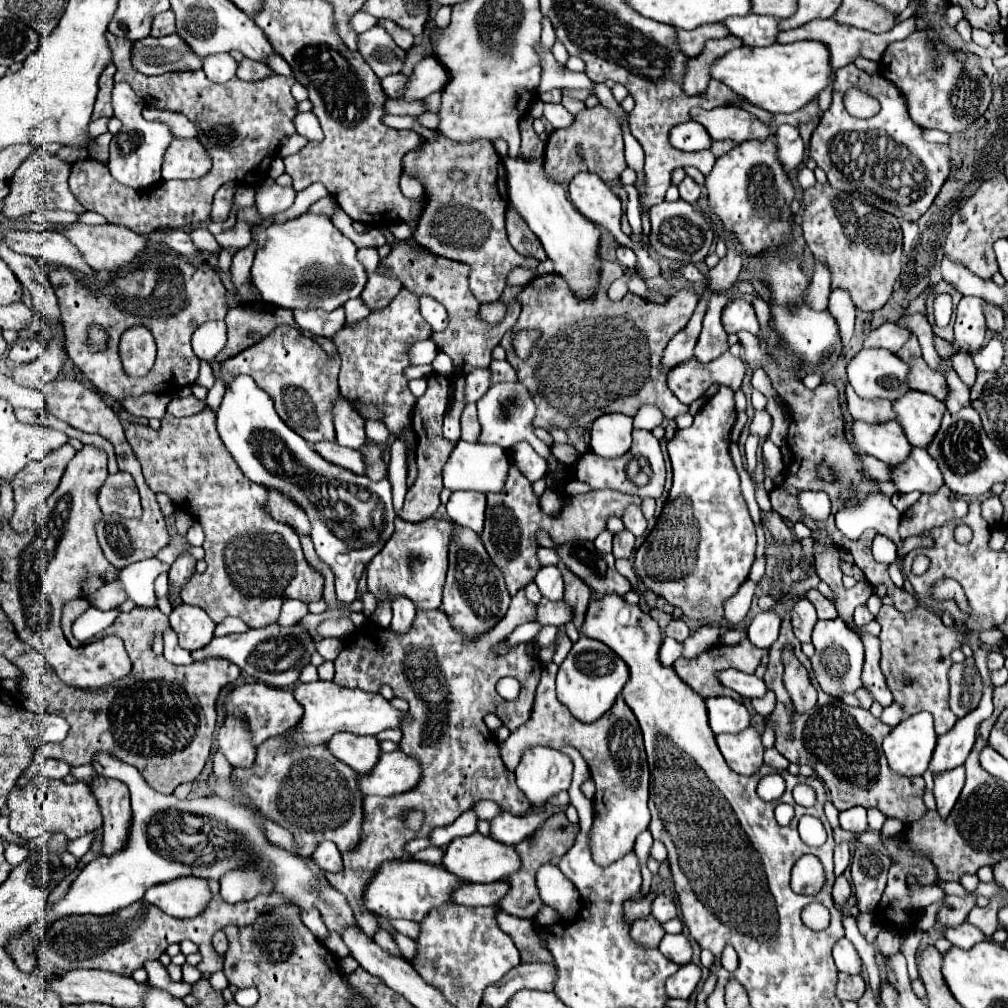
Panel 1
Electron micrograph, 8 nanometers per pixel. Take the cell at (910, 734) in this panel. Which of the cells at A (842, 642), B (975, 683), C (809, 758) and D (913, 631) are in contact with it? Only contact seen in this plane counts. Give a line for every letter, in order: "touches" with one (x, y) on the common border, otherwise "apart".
A: apart
B: apart
C: touches (888, 762)
D: touches (932, 717)

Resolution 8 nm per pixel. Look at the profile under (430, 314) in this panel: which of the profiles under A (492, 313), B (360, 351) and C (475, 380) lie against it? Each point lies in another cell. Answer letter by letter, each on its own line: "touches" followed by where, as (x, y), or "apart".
A: apart
B: touches (423, 317)
C: apart

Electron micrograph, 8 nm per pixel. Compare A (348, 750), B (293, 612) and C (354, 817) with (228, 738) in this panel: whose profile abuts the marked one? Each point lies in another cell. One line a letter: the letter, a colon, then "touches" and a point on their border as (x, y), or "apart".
A: apart
B: apart
C: touches (245, 767)

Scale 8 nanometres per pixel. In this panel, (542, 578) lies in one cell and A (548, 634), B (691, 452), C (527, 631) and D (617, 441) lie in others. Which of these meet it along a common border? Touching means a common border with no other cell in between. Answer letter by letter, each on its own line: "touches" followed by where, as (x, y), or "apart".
A: apart
B: apart
C: apart
D: apart

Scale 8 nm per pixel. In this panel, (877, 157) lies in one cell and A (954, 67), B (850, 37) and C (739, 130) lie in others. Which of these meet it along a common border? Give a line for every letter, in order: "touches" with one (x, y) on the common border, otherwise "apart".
A: touches (904, 97)
B: touches (843, 65)
C: apart

